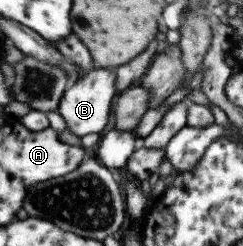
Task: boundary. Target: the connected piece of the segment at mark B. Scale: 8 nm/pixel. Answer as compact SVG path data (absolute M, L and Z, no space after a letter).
M94 68L66 90L57 112L72 133L80 137L93 133L103 135L103 130L107 129L111 120L113 98L117 96L117 81L115 69Z

